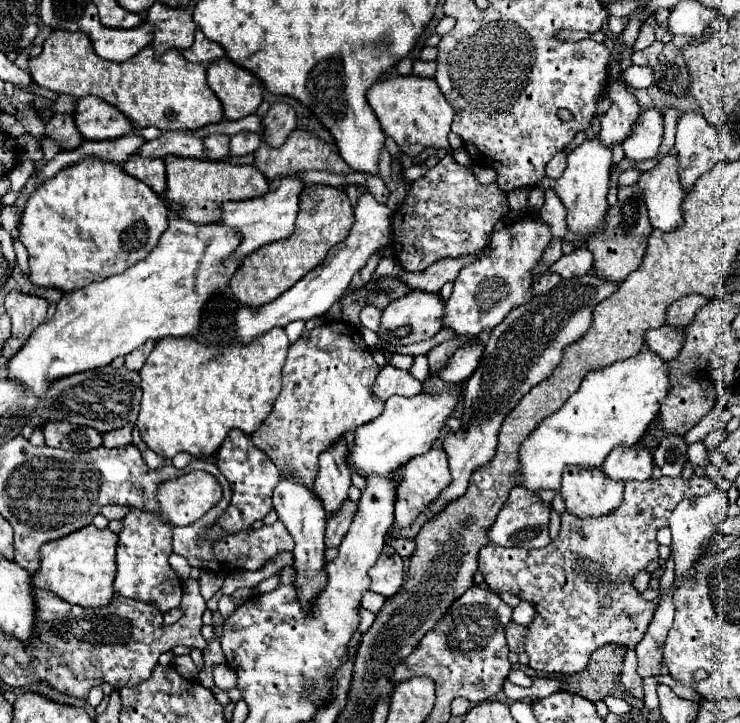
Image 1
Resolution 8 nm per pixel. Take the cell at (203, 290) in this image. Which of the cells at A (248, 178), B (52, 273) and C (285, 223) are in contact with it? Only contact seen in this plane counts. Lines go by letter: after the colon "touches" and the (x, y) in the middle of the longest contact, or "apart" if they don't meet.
A: touches (189, 220)
B: touches (130, 266)
C: touches (238, 242)

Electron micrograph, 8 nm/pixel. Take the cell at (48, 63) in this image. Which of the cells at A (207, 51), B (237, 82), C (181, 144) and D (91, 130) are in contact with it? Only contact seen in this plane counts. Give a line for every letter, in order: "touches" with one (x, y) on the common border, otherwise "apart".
A: touches (192, 61)
B: touches (214, 92)
C: touches (179, 130)
D: touches (112, 105)

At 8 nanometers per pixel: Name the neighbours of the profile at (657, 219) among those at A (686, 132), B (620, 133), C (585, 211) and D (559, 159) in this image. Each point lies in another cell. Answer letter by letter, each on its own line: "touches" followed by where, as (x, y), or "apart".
A: touches (679, 172)
B: apart
C: apart
D: apart

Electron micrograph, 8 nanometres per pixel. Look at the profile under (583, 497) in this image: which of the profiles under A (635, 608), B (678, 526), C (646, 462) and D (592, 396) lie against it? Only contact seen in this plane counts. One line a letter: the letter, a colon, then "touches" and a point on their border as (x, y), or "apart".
A: touches (600, 514)
B: apart
C: touches (609, 477)
D: touches (574, 465)

